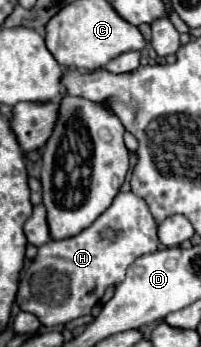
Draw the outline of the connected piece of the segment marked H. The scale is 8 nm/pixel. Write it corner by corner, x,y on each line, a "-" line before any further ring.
120,192
112,206
78,236
66,240
50,240
38,248
36,258
20,280
16,302
22,310
30,310
44,326
66,324
82,318
102,298
108,286
124,280
126,268
140,256
158,250
156,220
148,204
134,192

